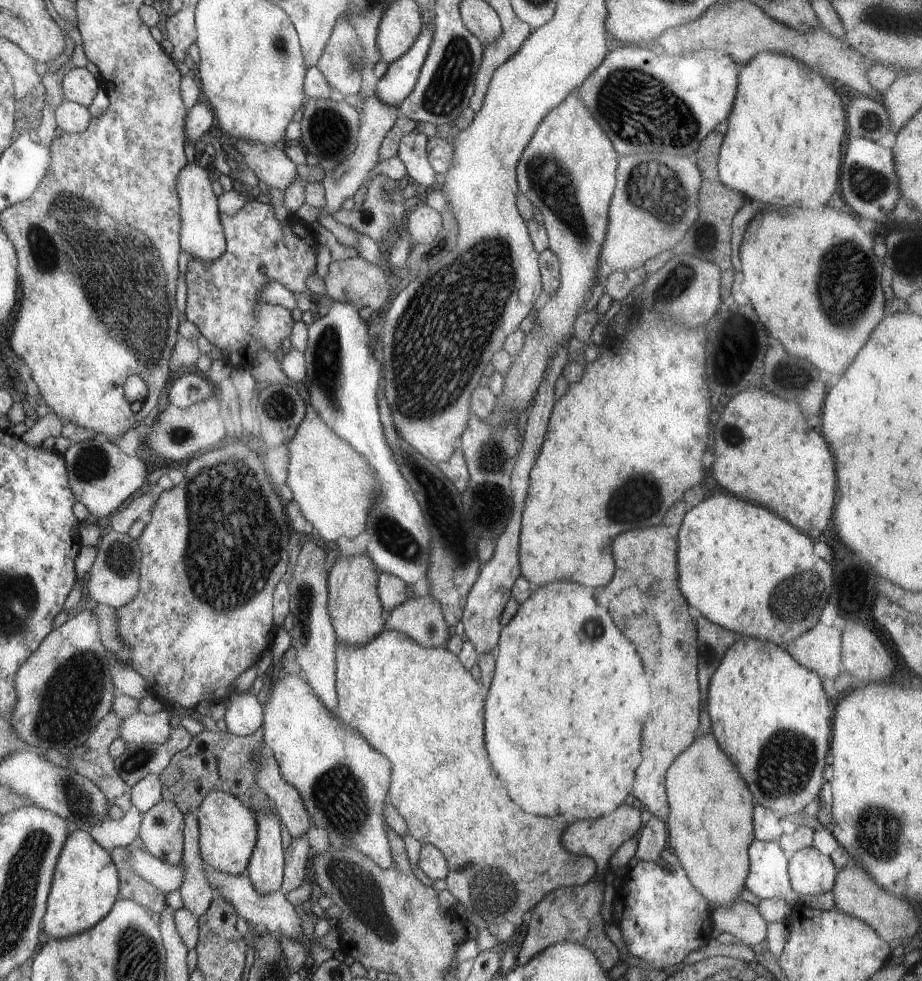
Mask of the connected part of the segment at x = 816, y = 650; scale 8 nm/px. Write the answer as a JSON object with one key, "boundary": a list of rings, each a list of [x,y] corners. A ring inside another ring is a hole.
{"boundary":[[[818,622],[781,647],[797,664],[815,672],[821,680],[831,680],[842,671],[841,633],[832,625],[829,627]]]}

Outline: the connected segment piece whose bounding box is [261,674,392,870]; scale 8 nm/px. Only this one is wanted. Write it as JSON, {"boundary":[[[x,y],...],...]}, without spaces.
{"boundary":[[[288,674],[275,681],[262,707],[262,743],[276,760],[283,780],[292,784],[299,793],[311,825],[325,830],[330,847],[337,850],[352,848],[367,856],[379,868],[387,870],[392,862],[387,834],[383,828],[383,807],[391,778],[389,760],[373,750],[355,728],[343,724],[336,715],[332,716],[329,710],[325,710],[301,674]]]}

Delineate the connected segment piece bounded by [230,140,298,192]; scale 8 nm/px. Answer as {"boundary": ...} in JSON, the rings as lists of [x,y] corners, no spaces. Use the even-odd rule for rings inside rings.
{"boundary":[[[235,142],[230,144],[238,160],[247,165],[258,180],[268,187],[284,192],[285,188],[298,178],[295,163],[285,156],[284,150],[275,145],[264,146],[259,142]]]}

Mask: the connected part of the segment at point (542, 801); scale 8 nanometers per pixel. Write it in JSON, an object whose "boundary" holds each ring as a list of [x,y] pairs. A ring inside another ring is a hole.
{"boundary":[[[555,581],[551,584],[543,584],[534,588],[531,596],[518,604],[515,614],[505,626],[500,628],[495,648],[496,657],[494,662],[493,676],[489,688],[484,691],[484,726],[489,730],[483,736],[485,742],[485,750],[487,756],[491,760],[491,768],[493,772],[499,776],[501,782],[505,782],[505,790],[511,796],[511,800],[525,812],[529,814],[537,814],[537,816],[555,816],[561,815],[567,822],[581,819],[595,820],[607,813],[613,812],[623,800],[625,796],[631,793],[634,772],[639,762],[641,762],[640,754],[640,738],[643,722],[647,718],[649,710],[650,698],[649,687],[643,666],[641,666],[641,658],[635,652],[635,646],[631,640],[627,640],[611,622],[607,610],[599,608],[593,600],[593,590],[585,588],[583,585],[569,581]],[[527,686],[529,698],[523,700],[519,688]]]}

